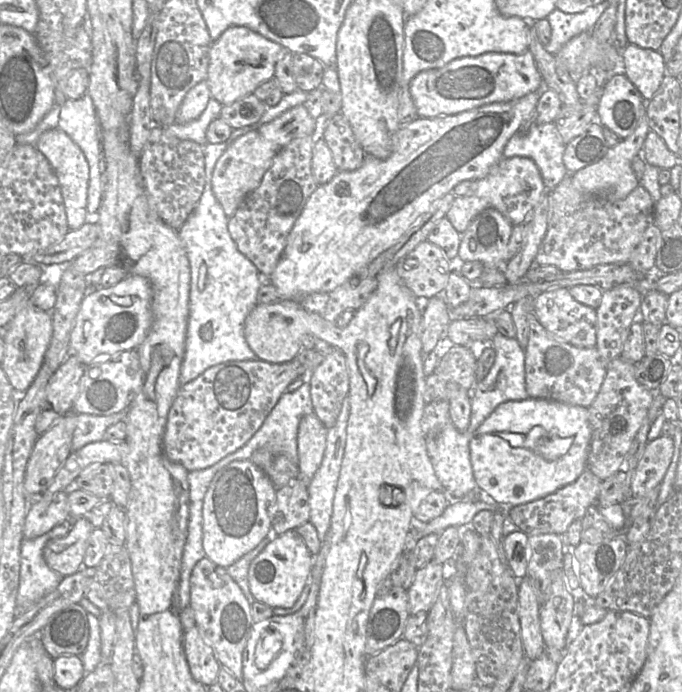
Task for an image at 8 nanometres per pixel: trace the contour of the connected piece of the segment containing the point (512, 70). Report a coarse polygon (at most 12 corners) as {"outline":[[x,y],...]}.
{"outline":[[529,50],[456,58],[409,83],[421,118],[543,88]]}

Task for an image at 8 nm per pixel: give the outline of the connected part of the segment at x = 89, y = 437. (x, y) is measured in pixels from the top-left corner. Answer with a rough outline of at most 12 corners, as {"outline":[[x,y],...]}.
{"outline":[[127,411],[76,415],[72,452],[103,440]]}

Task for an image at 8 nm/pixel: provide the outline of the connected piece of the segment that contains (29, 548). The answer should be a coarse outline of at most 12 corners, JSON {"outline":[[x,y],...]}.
{"outline":[[65,522],[22,539],[17,614],[29,611],[64,578],[47,565],[49,540],[70,532]]}

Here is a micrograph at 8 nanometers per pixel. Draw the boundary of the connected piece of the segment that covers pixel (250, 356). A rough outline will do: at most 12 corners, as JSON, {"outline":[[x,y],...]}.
{"outline":[[304,104],[203,146],[205,186],[178,230],[190,266],[181,386],[257,359],[244,324],[264,279],[230,236],[212,172],[238,137]]}

